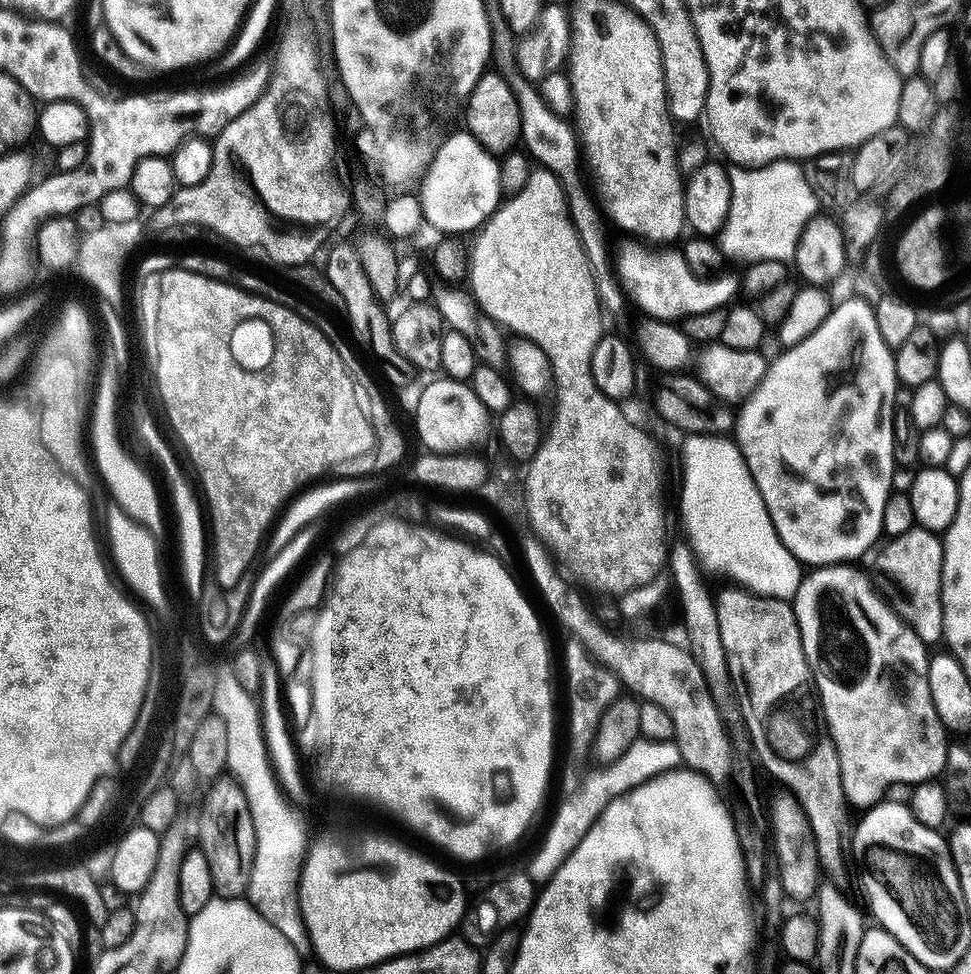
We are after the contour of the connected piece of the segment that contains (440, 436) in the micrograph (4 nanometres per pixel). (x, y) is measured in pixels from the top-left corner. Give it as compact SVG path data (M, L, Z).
M441 379L430 381L416 400L416 436L432 454L464 454L476 450L491 432L493 435L493 417L478 394L474 394L471 383Z

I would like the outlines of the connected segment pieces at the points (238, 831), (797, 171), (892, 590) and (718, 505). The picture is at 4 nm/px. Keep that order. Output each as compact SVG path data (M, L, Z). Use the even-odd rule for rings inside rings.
M220 778L211 786L204 809L200 812L200 832L198 828L198 848L204 853L210 866L212 887L215 895L240 898L247 893L250 874L256 853L254 818L250 818L250 806L246 794L240 788L239 780Z
M776 160L761 168L736 166L729 171L728 178L730 204L718 233L721 252L729 261L791 261L804 221L818 212L816 196L804 178L801 165L790 160Z
M914 526L906 530L906 534L893 536L887 541L888 545L876 556L876 572L880 575L878 588L886 597L889 604L896 613L901 616L918 634L920 641L926 646L940 644L944 638L944 627L942 626L942 554L944 553L943 539L937 533Z
M724 434L684 437L684 485L680 488L683 535L705 573L728 575L733 585L757 596L791 601L802 579L802 565L778 538L740 447L735 439L726 437Z

